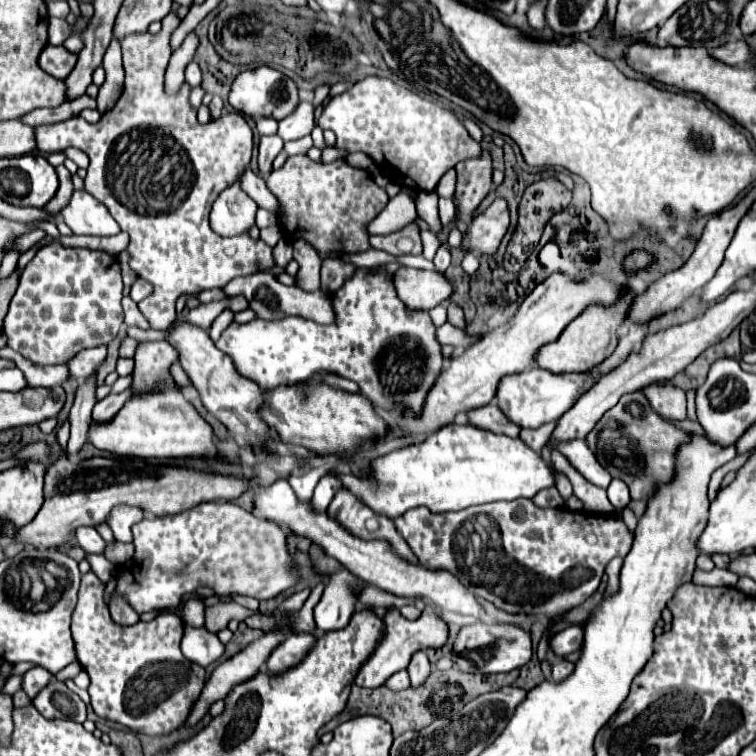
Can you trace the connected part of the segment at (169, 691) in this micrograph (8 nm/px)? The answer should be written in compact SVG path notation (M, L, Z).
M92 571L82 575L78 605L72 615L72 637L76 641L76 653L78 653L80 665L90 675L88 693L92 699L92 707L96 715L100 715L102 719L122 723L132 731L138 731L144 735L172 733L182 725L182 721L186 721L192 701L200 695L200 689L206 683L204 669L196 663L190 663L186 657L182 657L180 639L182 639L184 623L176 613L162 613L148 623L138 621L136 625L118 625L112 621L108 613L104 589L106 585Z

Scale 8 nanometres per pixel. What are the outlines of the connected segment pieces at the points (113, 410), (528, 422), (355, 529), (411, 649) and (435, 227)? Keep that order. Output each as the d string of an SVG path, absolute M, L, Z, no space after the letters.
M128 387L122 393L110 393L108 397L104 397L102 401L96 403L96 407L92 411L92 419L94 421L106 421L106 419L114 417L120 411L120 407L132 399L132 395L134 395L132 387Z
M536 367L518 375L504 377L504 381L500 381L496 389L496 405L514 425L536 429L544 423L558 421L566 413L566 409L570 409L576 399L592 385L594 381L586 373L550 373L548 369Z
M340 489L334 495L326 513L354 537L364 537L364 541L372 541L372 539L386 541L404 561L418 563L418 559L412 553L412 549L408 547L408 543L396 531L394 521L388 521L388 517L376 517L376 513L372 513L372 509L368 509L362 501L358 501L346 489Z
M426 605L424 613L416 621L408 621L398 613L398 609L390 609L388 615L384 617L384 623L386 623L386 633L384 633L380 645L376 647L376 651L372 653L372 657L362 665L362 669L358 673L358 687L374 689L374 687L384 685L388 677L392 677L396 671L402 671L408 667L408 663L416 651L438 649L448 639L448 623L438 615L434 605Z
M422 191L418 193L418 215L430 225L430 229L434 233L438 233L442 229L438 213L438 195L434 191Z

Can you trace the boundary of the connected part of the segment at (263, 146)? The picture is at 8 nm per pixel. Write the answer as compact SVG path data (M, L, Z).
M270 135L270 137L262 137L260 139L260 155L258 155L258 167L260 167L260 173L262 177L268 177L270 171L272 171L272 161L276 159L276 155L282 151L282 141L280 137L276 135Z

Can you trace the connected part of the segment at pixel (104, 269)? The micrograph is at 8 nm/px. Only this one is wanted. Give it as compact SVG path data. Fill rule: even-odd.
M52 241L36 253L36 257L26 265L20 275L20 285L10 301L10 309L4 319L4 335L8 337L8 347L22 353L30 361L36 361L36 365L66 363L82 349L108 345L118 335L120 325L124 321L120 301L122 275L120 263L114 255L86 247L64 247Z

